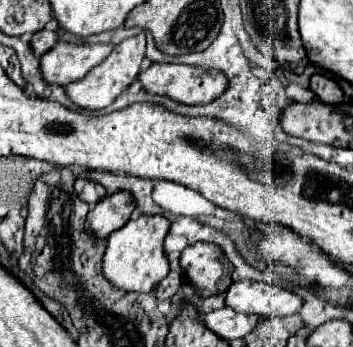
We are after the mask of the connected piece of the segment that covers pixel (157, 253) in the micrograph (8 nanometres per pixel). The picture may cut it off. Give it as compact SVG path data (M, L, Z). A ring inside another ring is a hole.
M135 215L123 229L109 235L107 249L103 253L103 277L123 291L153 291L153 287L169 273L169 263L163 253L163 239L167 231L169 221L161 215Z

